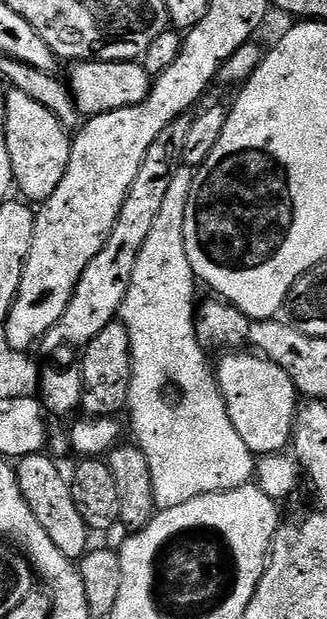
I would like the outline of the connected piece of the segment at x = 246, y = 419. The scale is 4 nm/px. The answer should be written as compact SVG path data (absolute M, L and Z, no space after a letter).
M235 351L232 357L217 365L219 389L229 411L237 435L245 439L245 447L256 455L282 454L292 444L297 414L301 408L301 394L293 379L281 366L262 355L242 357Z

